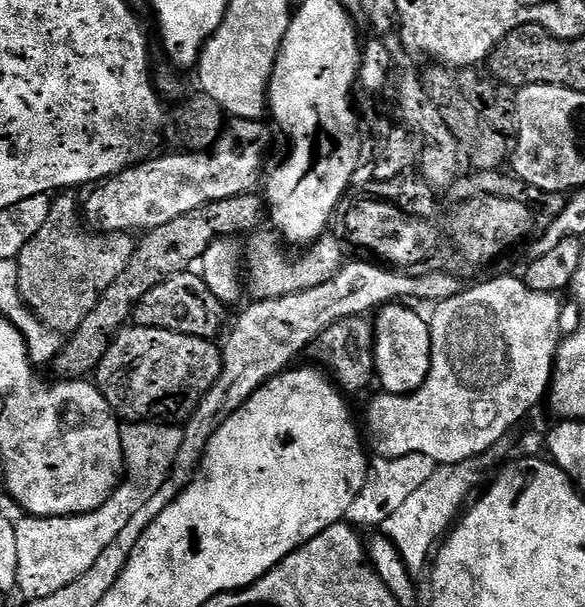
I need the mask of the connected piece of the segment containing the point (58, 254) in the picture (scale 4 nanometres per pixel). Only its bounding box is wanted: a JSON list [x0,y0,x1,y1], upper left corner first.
[17,194,137,334]

